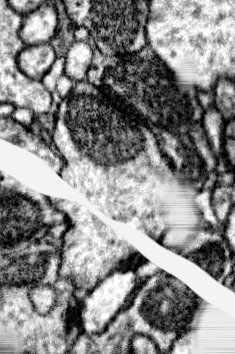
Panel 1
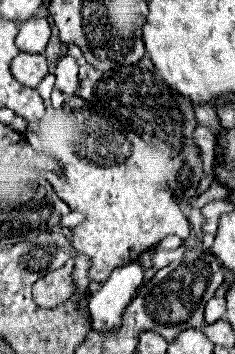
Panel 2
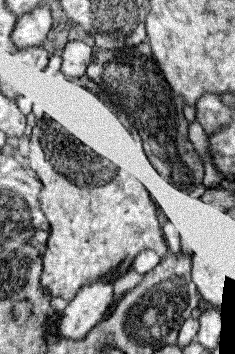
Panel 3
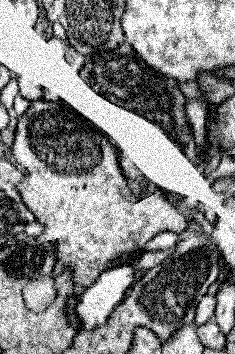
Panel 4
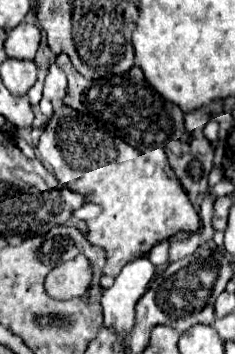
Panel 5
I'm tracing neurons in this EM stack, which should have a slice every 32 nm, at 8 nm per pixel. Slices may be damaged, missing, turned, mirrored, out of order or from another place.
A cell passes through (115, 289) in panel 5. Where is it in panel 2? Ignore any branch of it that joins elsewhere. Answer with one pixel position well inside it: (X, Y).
(107, 304)

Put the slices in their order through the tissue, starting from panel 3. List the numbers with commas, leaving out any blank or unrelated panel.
3, 1, 4, 2, 5

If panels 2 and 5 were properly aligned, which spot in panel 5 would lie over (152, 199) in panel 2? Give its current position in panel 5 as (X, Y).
(163, 193)

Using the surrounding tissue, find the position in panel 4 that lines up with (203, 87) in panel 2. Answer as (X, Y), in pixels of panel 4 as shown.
(189, 69)

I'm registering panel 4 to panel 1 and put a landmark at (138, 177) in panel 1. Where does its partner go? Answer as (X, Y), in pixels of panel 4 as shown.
(96, 192)

